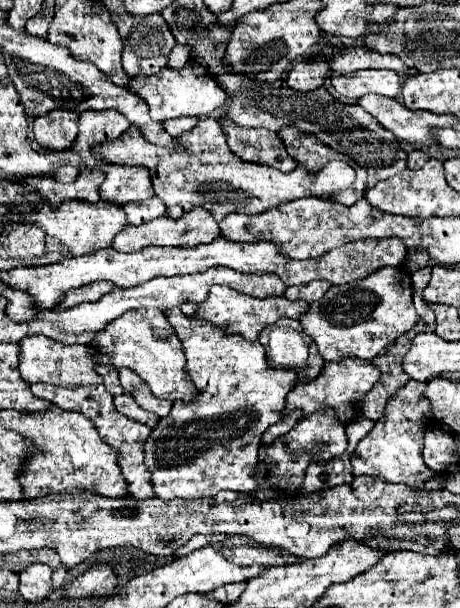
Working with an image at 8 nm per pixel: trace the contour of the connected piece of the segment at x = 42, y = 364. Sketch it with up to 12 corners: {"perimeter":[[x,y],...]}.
{"perimeter":[[20,342],[28,384],[100,384],[88,346]]}

